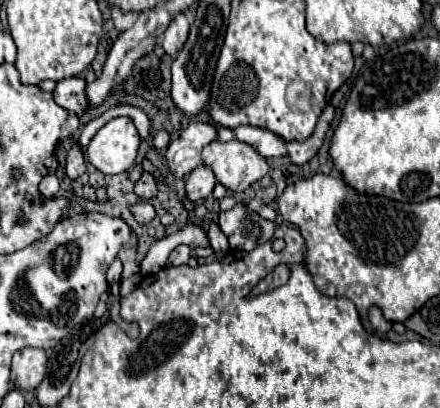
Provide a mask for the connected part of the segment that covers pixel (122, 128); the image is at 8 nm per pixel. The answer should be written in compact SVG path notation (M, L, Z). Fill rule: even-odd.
M131 118L109 120L89 142L85 156L103 174L127 172L139 152L139 134Z

